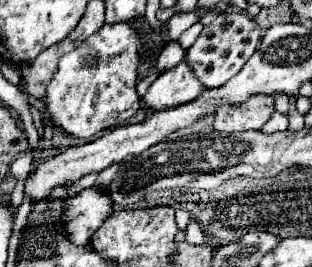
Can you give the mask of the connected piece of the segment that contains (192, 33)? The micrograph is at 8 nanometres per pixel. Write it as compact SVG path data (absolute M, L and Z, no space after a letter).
M195 23L195 25L191 25L191 27L189 27L185 33L181 33L181 37L177 39L177 43L179 43L183 49L189 49L189 47L195 43L195 39L199 37L201 29L203 29L203 25L201 25L201 23Z

